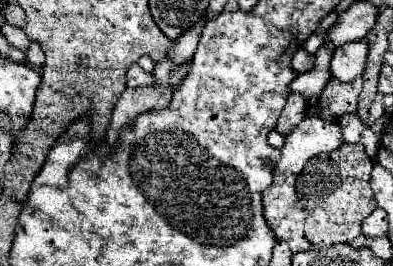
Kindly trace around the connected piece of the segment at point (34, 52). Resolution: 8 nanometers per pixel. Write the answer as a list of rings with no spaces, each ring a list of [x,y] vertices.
[[[36,42],[30,43],[26,55],[27,60],[33,65],[41,67],[42,64],[44,63],[45,60],[44,52],[42,51],[40,45]]]

